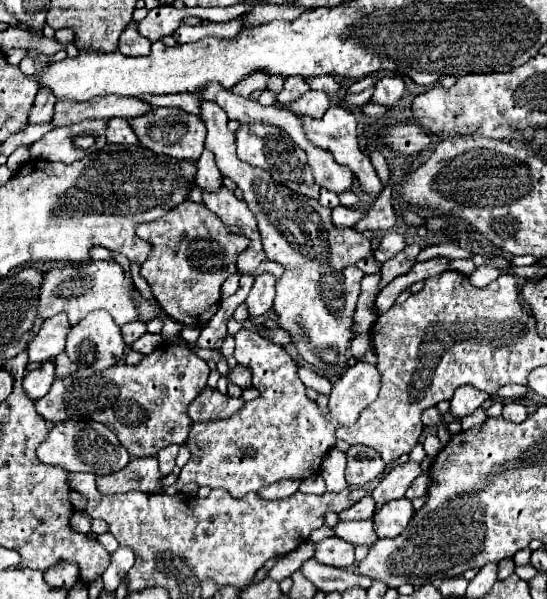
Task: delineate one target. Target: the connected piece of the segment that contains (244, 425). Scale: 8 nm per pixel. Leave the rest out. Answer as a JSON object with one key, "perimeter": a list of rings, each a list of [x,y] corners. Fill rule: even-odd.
{"perimeter":[[[240,329],[234,341],[234,357],[252,371],[252,385],[260,391],[260,399],[248,401],[230,419],[204,425],[194,423],[188,435],[192,457],[182,467],[182,477],[166,491],[180,493],[186,483],[196,483],[210,489],[226,489],[234,499],[240,499],[250,491],[282,479],[304,481],[320,471],[322,459],[336,443],[336,427],[356,423],[360,411],[378,397],[380,373],[376,365],[358,361],[334,383],[328,403],[330,411],[322,413],[308,399],[306,387],[296,373],[296,363],[284,347],[246,329]]]}

